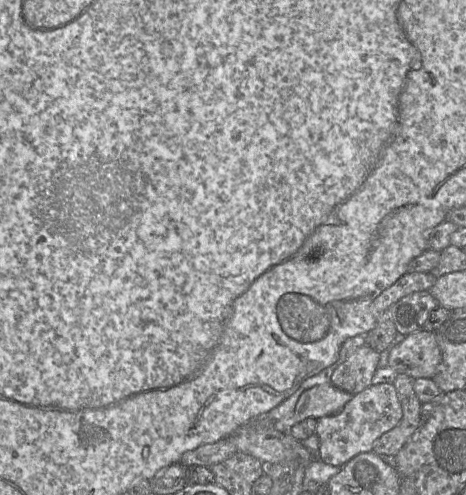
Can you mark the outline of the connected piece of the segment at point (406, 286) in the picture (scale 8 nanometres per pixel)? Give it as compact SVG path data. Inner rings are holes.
M406 272L373 301L373 315L377 319L386 316L394 303L411 293L429 291L436 280L431 272Z

